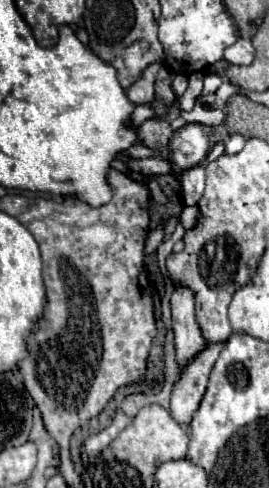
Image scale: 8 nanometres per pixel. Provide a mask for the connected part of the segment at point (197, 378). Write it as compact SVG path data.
M216 343L216 351L202 351L194 361L190 361L182 369L180 379L172 389L172 403L170 403L170 413L174 421L180 423L182 427L190 425L196 409L200 407L200 401L206 393L210 371L222 347L224 343Z

